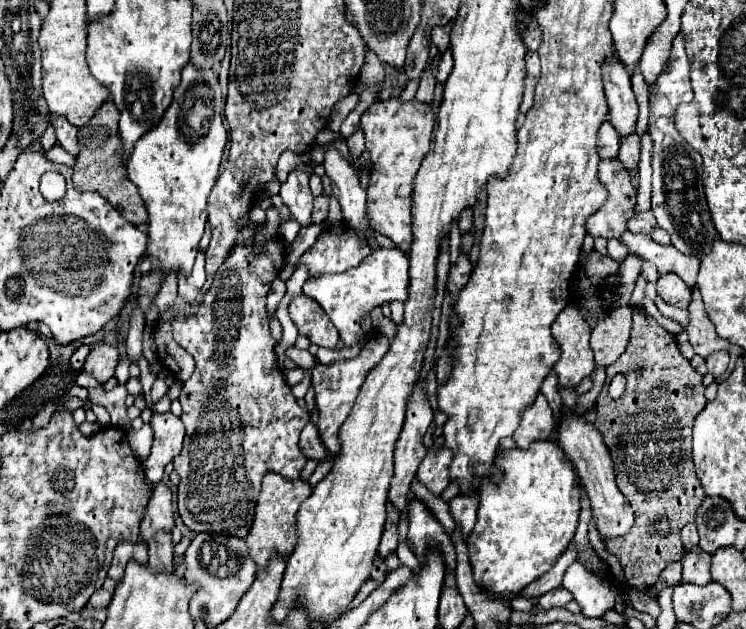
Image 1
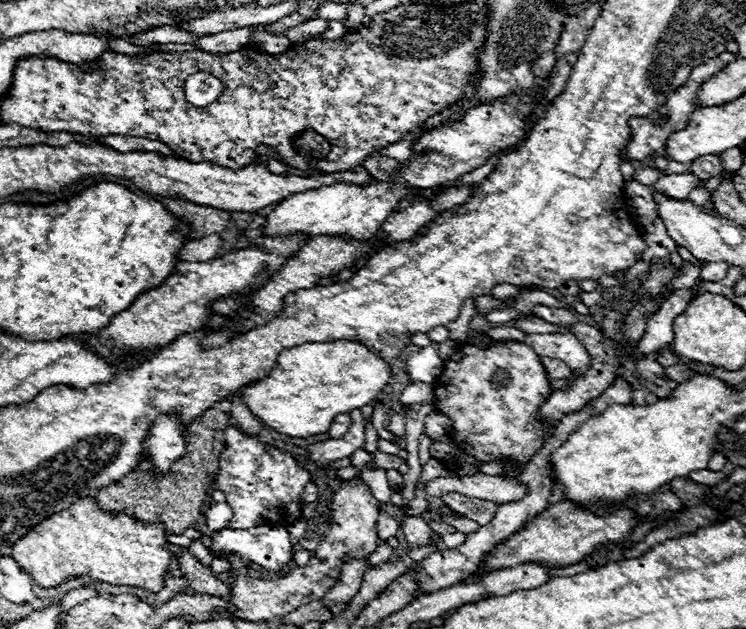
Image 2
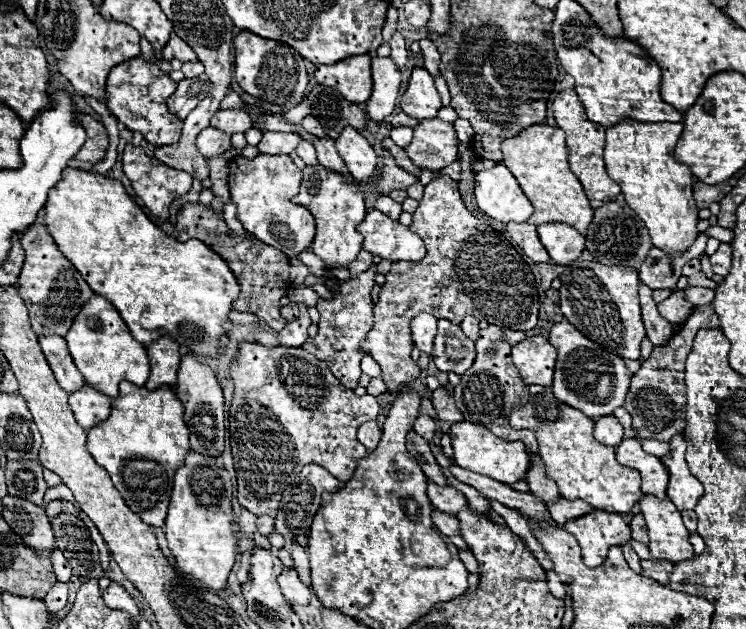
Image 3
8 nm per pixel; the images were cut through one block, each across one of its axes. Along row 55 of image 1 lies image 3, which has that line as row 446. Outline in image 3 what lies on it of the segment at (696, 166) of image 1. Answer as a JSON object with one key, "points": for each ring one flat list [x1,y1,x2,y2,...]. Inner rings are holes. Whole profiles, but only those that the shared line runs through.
{"points":[[678,434,670,440,670,448,672,450,660,458,670,472,668,498,676,504,676,508,680,512,682,510,694,510,694,506,700,500,700,494,704,494,704,488,688,470,688,464,684,460,686,442,684,442,682,434]]}

